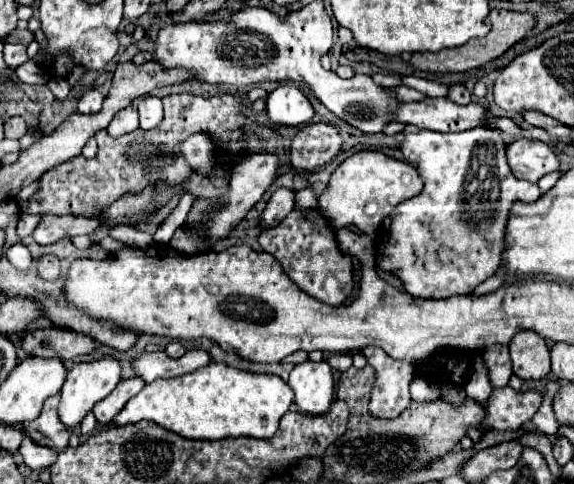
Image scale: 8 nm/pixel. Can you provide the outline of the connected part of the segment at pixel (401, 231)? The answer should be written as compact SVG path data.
M413 125L407 127L403 135L405 143L401 145L401 153L407 161L415 161L415 167L425 181L425 189L417 197L399 203L387 217L385 227L379 229L377 267L399 277L405 293L415 297L451 297L455 293L471 293L479 283L495 275L501 265L501 255L505 251L503 235L511 205L517 201L533 203L541 197L541 191L535 183L521 181L511 175L499 129L475 127L471 131L447 135Z

